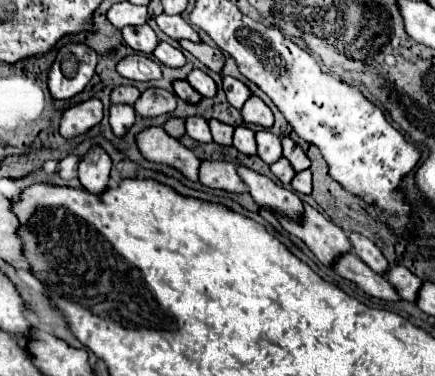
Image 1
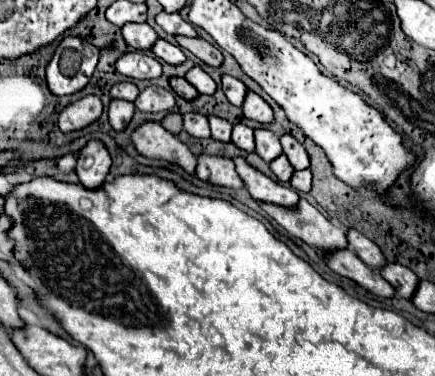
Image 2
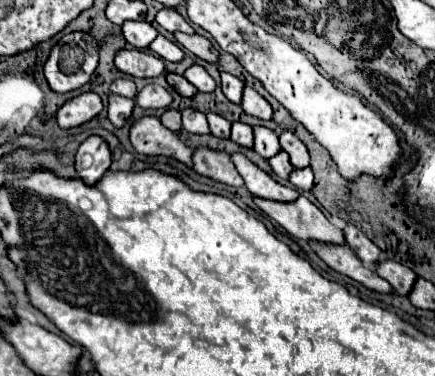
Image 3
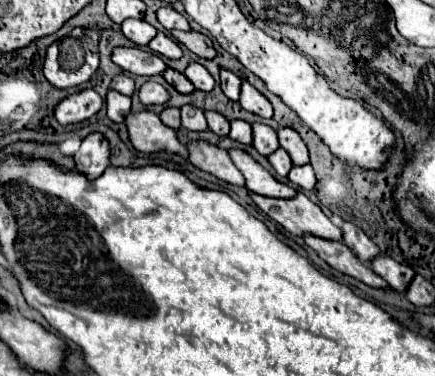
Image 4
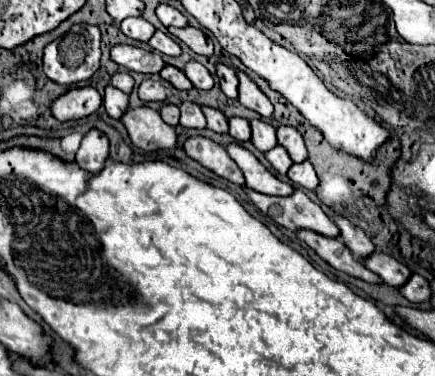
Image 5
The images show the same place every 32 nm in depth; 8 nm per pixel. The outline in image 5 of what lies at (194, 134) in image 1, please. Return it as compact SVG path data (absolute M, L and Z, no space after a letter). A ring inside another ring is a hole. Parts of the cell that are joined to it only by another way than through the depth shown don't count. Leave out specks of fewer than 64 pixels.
M184 102L184 104L180 106L180 112L182 112L182 116L180 116L180 124L182 124L184 128L196 128L196 130L206 128L206 118L204 118L202 108L200 108L198 104Z

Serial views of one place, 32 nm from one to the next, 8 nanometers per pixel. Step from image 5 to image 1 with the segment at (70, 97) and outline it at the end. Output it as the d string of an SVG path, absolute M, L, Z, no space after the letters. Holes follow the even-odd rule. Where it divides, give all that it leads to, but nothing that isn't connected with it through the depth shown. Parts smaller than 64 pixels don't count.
M90 98L64 112L60 122L60 134L64 140L72 140L76 136L86 134L90 128L98 126L100 120L102 120L102 102Z

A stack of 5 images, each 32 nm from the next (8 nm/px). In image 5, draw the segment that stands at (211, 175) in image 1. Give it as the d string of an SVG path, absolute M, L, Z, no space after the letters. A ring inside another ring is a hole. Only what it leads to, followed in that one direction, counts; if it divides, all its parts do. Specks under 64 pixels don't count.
M194 136L194 138L186 140L184 150L192 160L202 164L206 170L214 172L216 176L220 176L228 182L234 182L238 186L244 184L244 176L238 170L236 162L228 156L226 148L222 148L220 144L208 140L208 138L202 138L202 136Z

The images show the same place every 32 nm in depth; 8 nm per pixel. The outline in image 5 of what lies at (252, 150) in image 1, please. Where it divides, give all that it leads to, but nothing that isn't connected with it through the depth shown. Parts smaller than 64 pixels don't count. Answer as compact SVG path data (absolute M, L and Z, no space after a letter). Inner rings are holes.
M232 118L230 120L230 136L238 142L250 140L250 122L244 118Z

